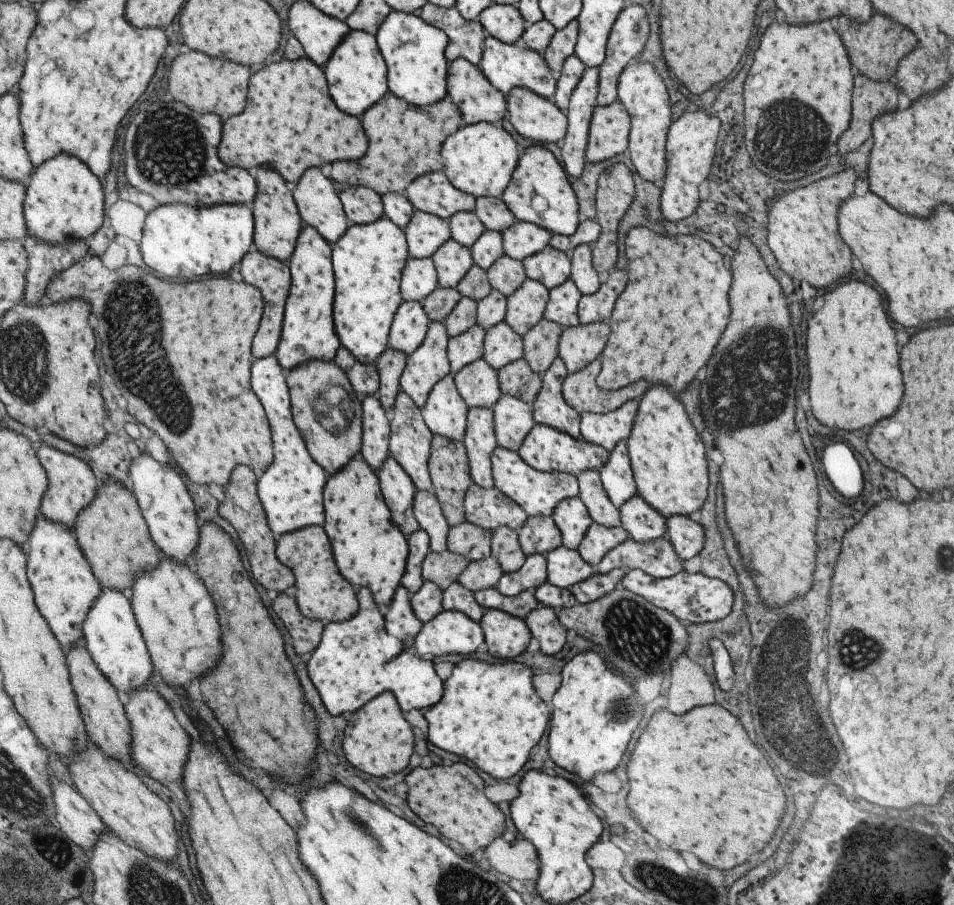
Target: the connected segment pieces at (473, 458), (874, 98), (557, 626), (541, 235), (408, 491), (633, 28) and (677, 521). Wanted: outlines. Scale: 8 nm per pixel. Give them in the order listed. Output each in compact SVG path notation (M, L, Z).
M492 408L468 409L467 427L462 442L467 450L473 482L487 489L494 487L491 456L497 447L497 440Z
M863 74L854 76L852 97L852 120L844 136L840 136L838 150L847 155L873 136L872 122L896 110L900 90L894 80L878 82Z
M544 605L531 610L524 619L531 636L538 639L541 651L555 655L566 644L567 628L559 621L557 610Z
M518 220L501 233L505 254L519 261L546 248L552 238L551 232L544 227Z
M388 455L376 473L392 520L406 537L420 529L419 522L413 513L413 498L416 488L406 471L394 460L392 455Z
M627 3L626 7L620 11L618 18L611 28L609 39L607 40L605 59L599 68L598 105L612 104L617 99L619 76L630 62L634 62L639 57L649 34L650 23L648 23L646 10L641 5Z
M672 515L667 518L666 537L674 545L678 556L690 560L704 548L705 528L686 515Z

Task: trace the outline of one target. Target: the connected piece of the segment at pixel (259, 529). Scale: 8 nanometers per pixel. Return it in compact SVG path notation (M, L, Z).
M235 466L225 486L225 499L219 504L218 512L224 520L228 520L236 529L240 542L244 546L244 552L248 556L253 577L266 590L284 593L284 590L295 585L295 574L276 556L274 535L257 493L257 477L258 474L249 466Z

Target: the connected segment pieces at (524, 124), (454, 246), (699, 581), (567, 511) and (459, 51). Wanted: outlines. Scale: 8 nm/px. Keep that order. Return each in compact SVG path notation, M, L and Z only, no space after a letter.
M514 87L506 95L507 119L518 134L534 142L561 143L567 133L567 114L549 98L524 87Z
M448 239L432 256L440 287L456 287L464 275L475 265L471 247Z
M632 569L620 581L626 590L640 595L654 606L667 610L680 620L692 624L714 623L730 614L735 599L731 586L723 580L702 573L680 571L674 576L657 579L640 569Z
M579 496L561 500L555 506L551 517L561 530L564 546L571 549L577 548L593 523L587 506Z
M426 3L422 7L420 18L437 26L449 38L445 50L449 64L457 58L465 58L479 66L483 42L488 35L479 20L467 21L456 6L444 8L432 3Z

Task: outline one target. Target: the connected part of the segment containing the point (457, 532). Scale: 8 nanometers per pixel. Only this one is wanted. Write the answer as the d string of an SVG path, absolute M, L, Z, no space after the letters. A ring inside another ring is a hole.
M470 521L449 527L447 549L477 561L491 554L491 532Z

